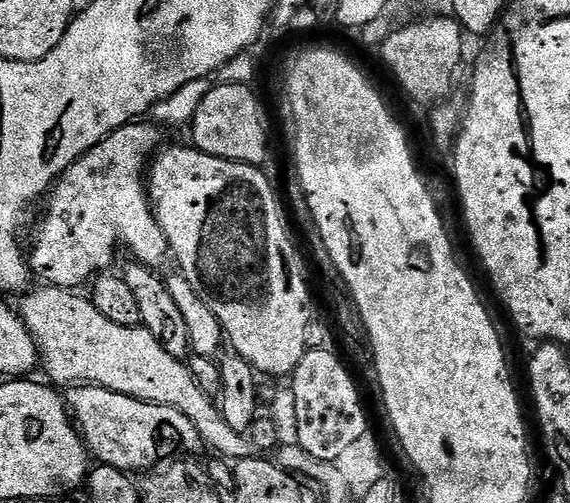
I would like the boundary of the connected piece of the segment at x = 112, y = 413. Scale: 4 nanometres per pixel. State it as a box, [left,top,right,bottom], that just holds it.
[66,384,202,472]

